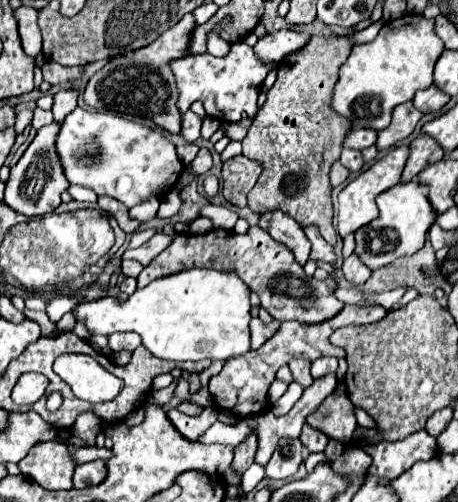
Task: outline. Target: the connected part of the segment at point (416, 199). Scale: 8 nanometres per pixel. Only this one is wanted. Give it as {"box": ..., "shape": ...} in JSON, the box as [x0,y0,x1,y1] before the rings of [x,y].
{"box":[354,181,436,271],"shape":[[[418,181],[398,183],[392,189],[380,193],[376,197],[376,205],[380,209],[380,215],[372,223],[360,227],[354,233],[356,237],[354,255],[372,271],[396,261],[402,255],[412,255],[420,251],[426,239],[424,235],[436,219],[436,213],[426,199],[426,189],[424,185],[418,185]]]}

